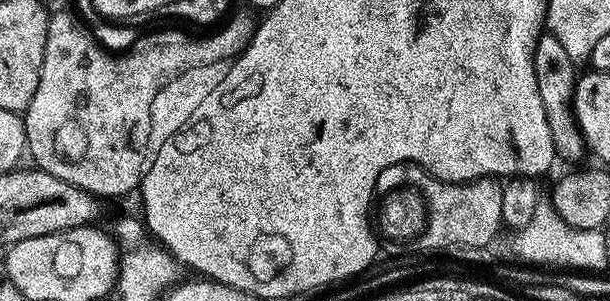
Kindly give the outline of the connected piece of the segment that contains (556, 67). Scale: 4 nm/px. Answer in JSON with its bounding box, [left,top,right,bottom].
[533,32,585,162]

